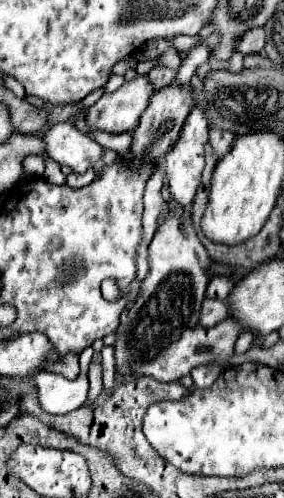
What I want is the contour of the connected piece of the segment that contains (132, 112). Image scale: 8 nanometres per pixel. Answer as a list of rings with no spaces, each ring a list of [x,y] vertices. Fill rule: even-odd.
[[[145,76],[125,82],[113,94],[103,94],[85,112],[85,124],[91,130],[101,130],[109,134],[123,134],[135,130],[143,110],[147,108],[153,86]]]

